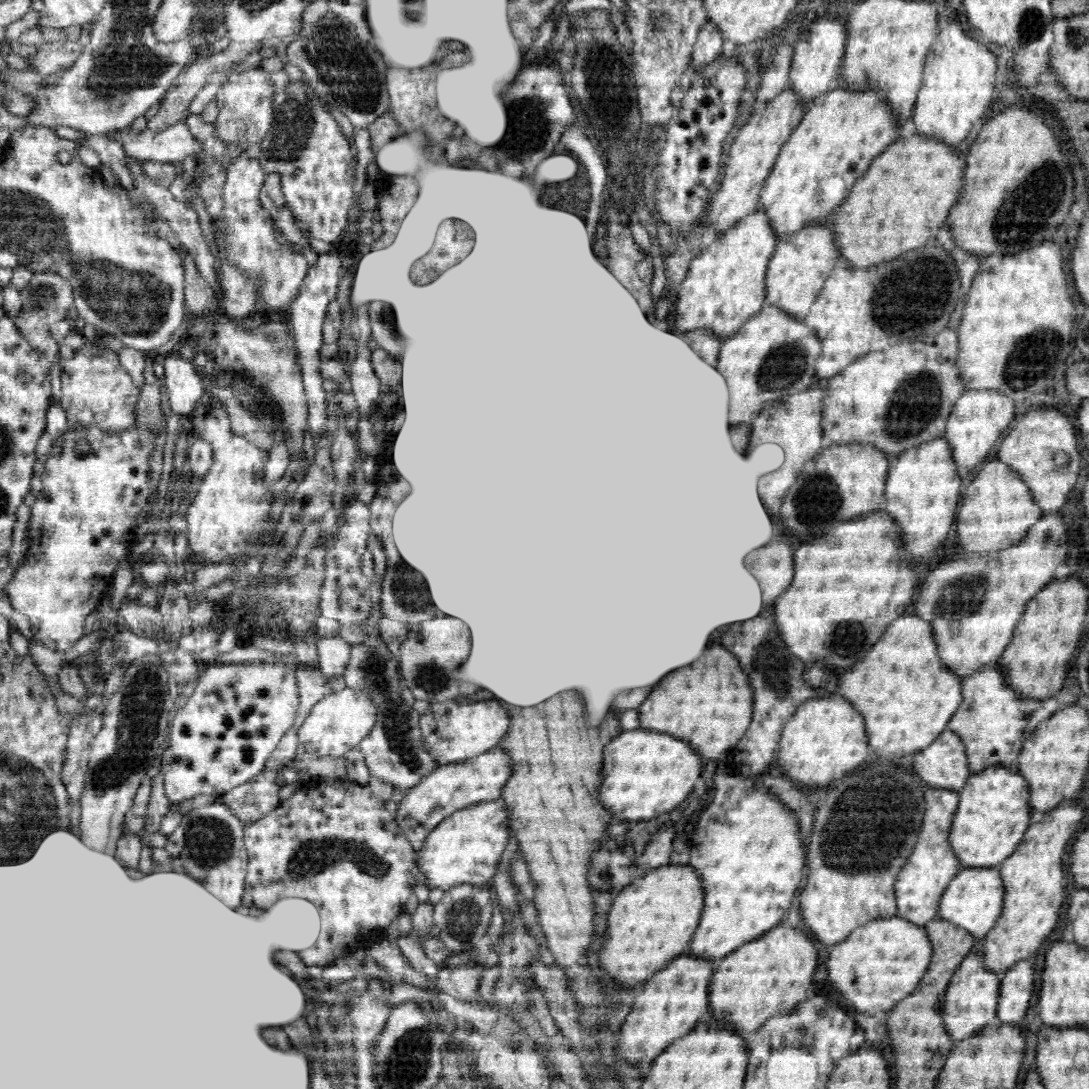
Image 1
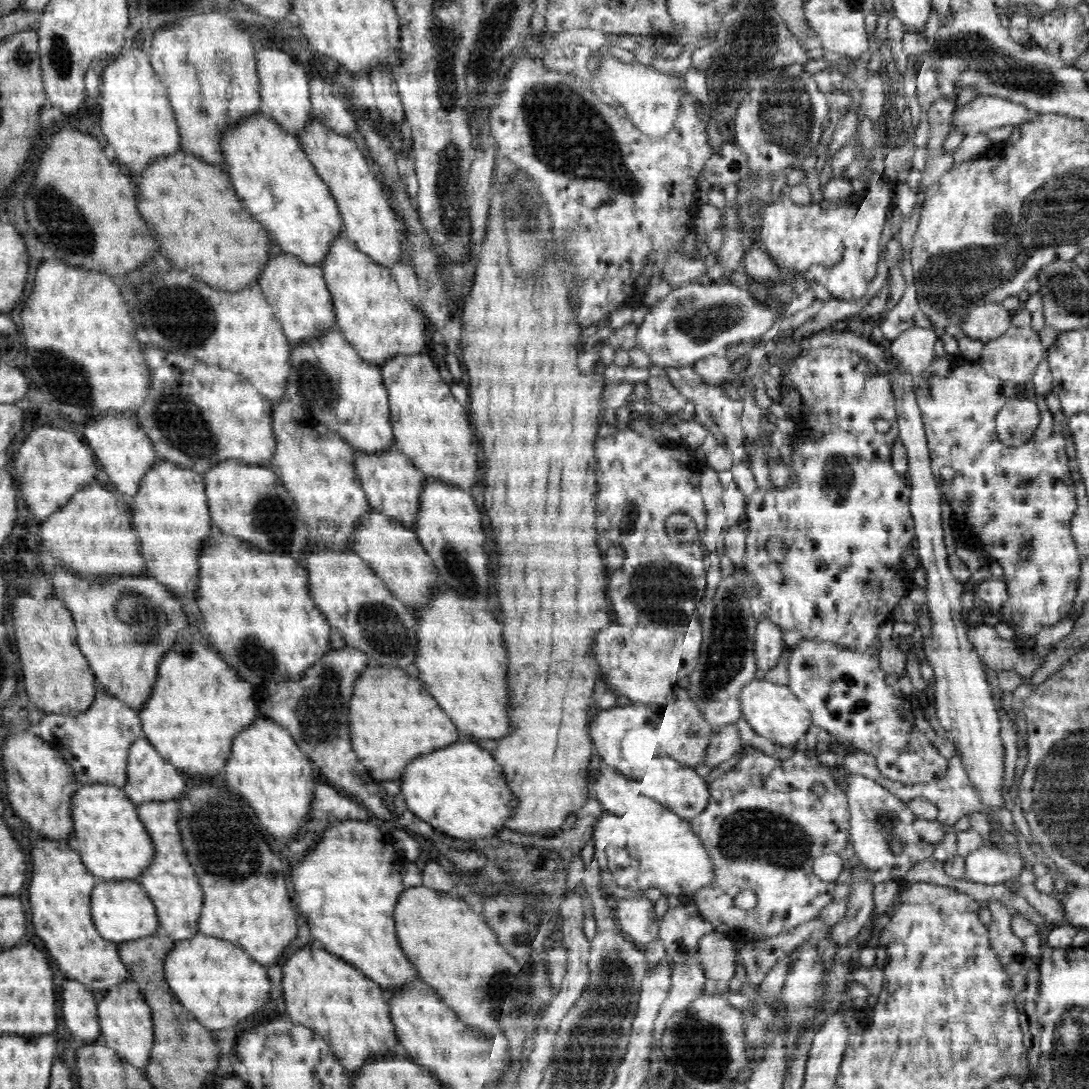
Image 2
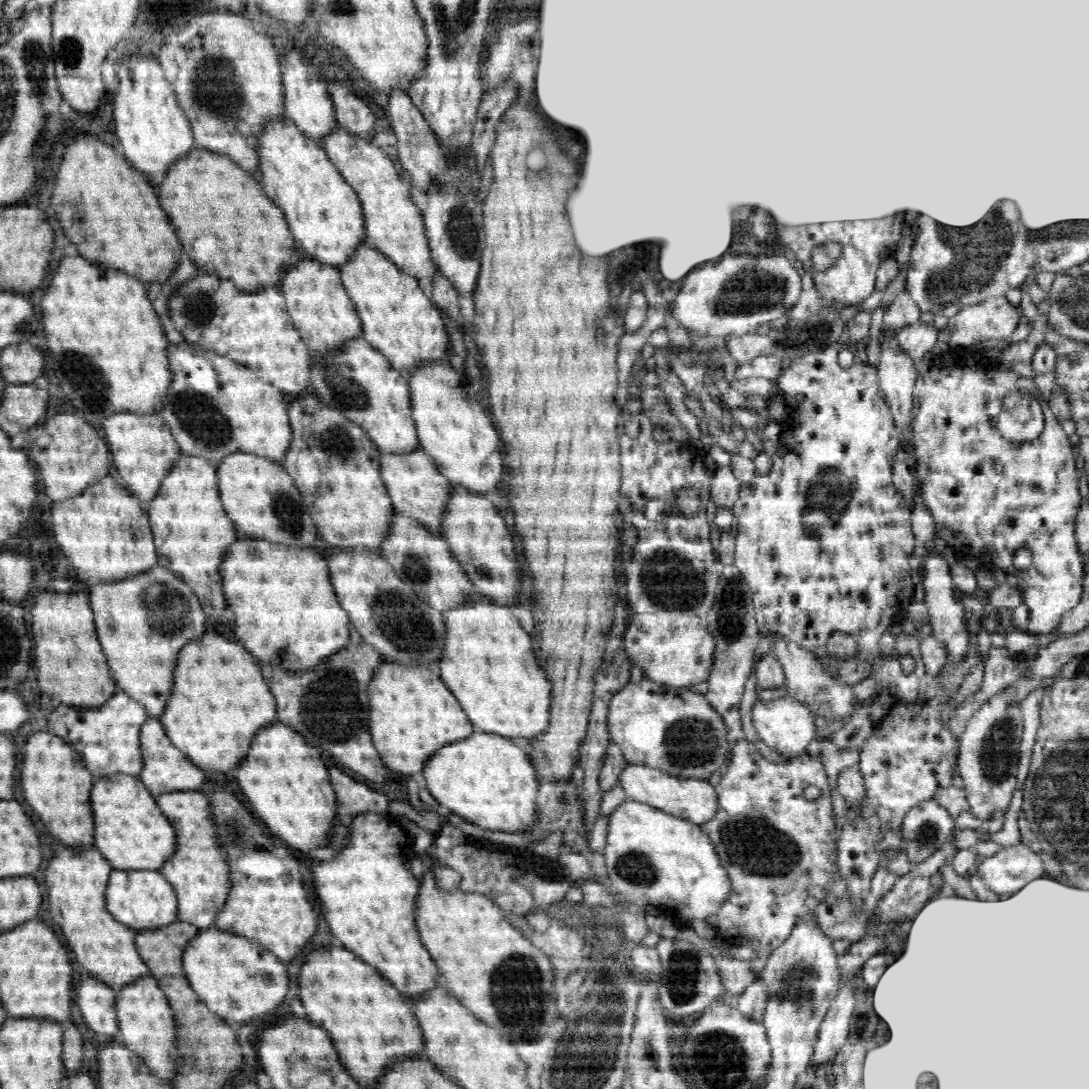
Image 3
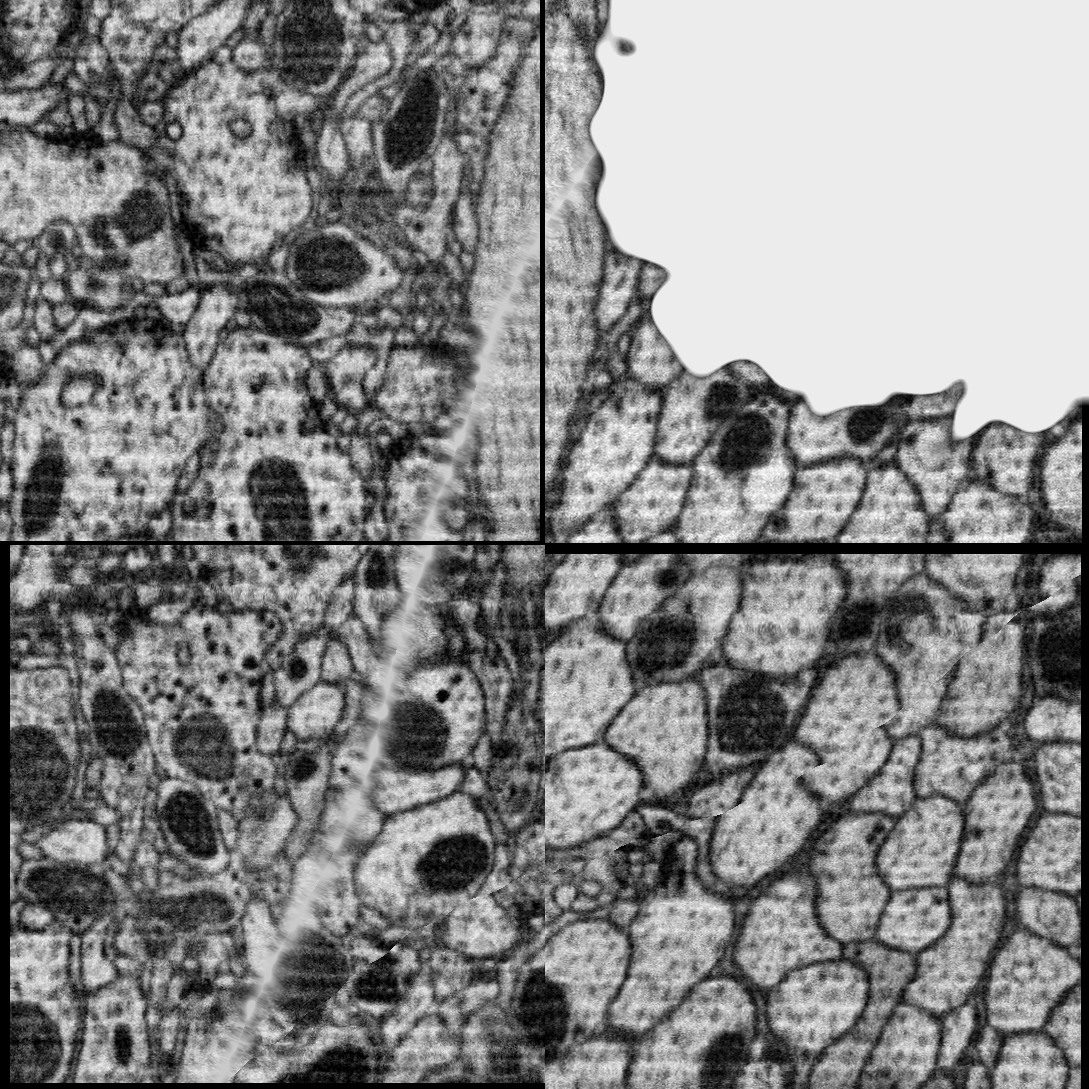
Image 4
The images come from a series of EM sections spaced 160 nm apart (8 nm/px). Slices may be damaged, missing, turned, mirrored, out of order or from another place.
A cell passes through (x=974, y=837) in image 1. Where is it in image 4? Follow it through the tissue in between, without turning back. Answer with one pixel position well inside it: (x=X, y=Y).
(x=916, y=855)

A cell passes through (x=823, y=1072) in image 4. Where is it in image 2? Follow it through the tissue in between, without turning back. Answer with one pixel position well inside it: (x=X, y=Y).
(x=185, y=1056)

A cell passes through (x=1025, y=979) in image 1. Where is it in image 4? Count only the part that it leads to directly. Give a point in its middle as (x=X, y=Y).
(x=957, y=1027)

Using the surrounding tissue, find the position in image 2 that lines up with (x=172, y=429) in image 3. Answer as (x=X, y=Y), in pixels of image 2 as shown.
(x=167, y=441)

